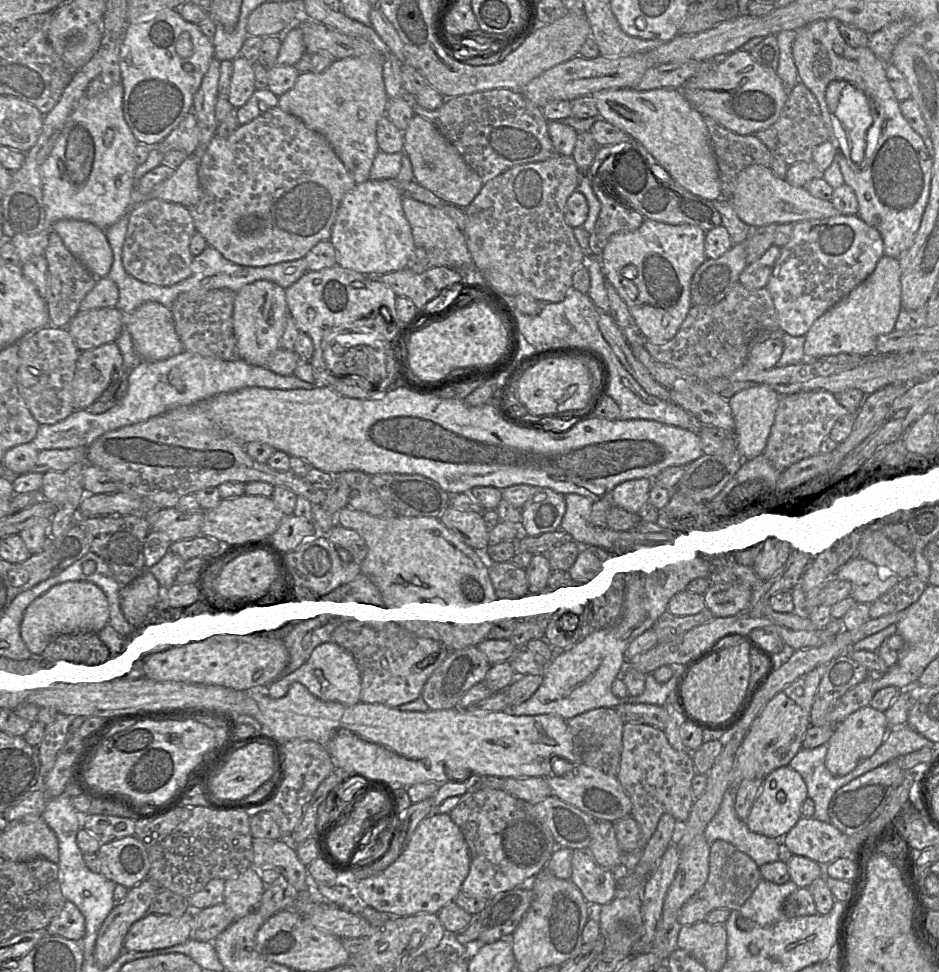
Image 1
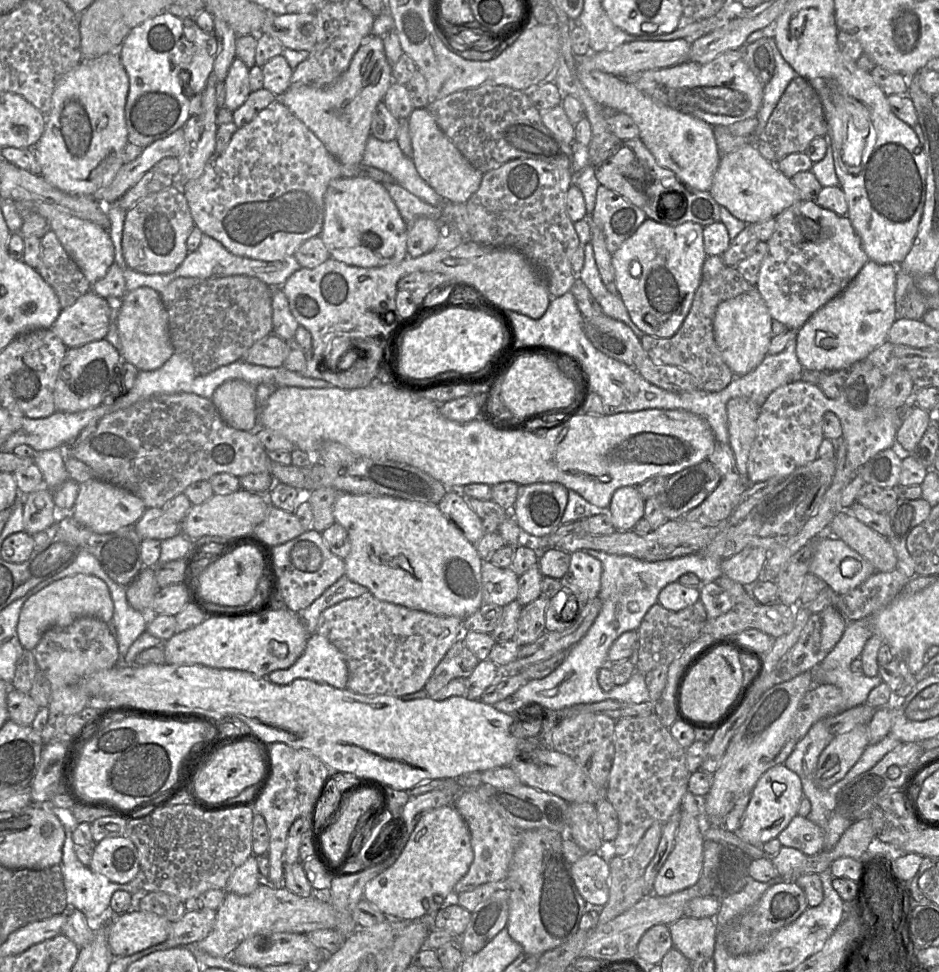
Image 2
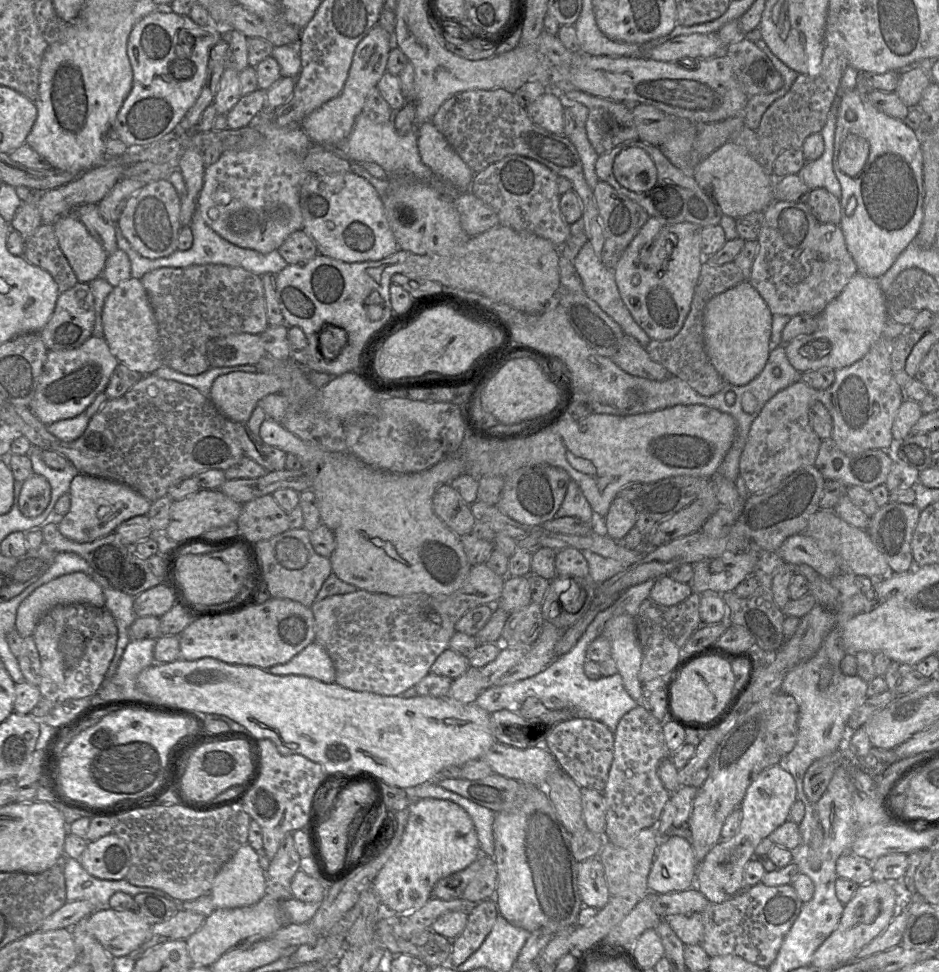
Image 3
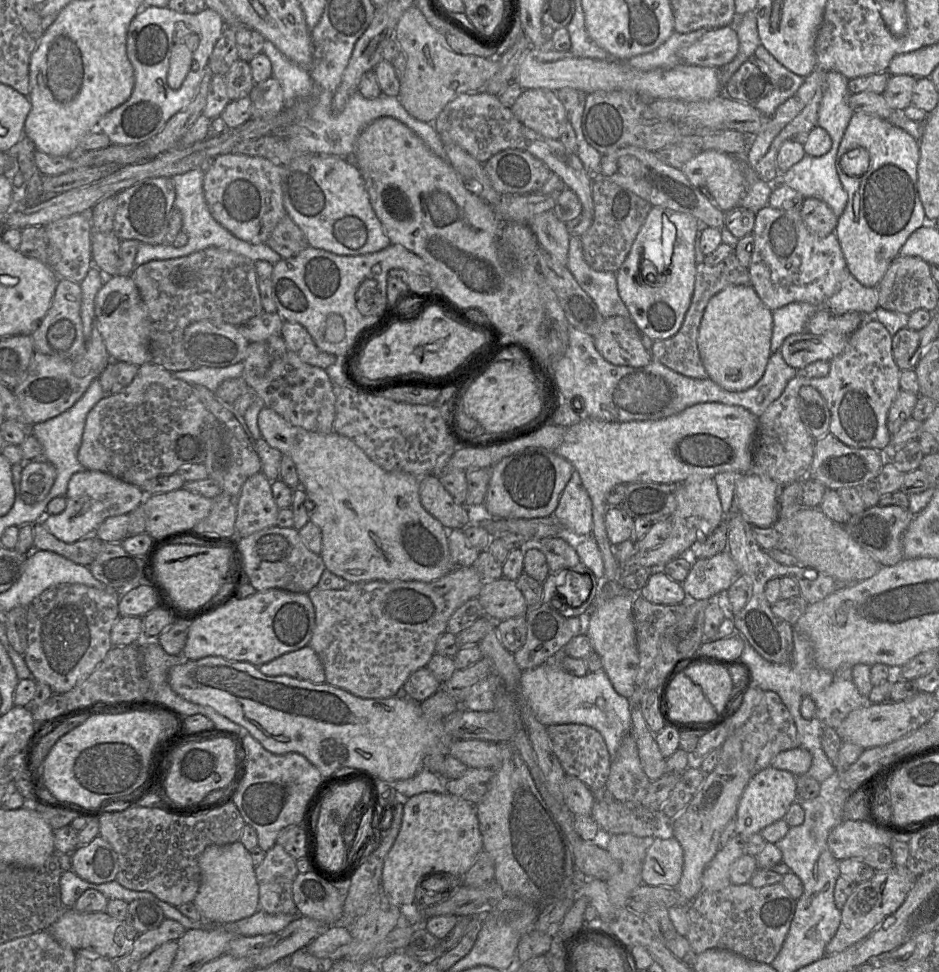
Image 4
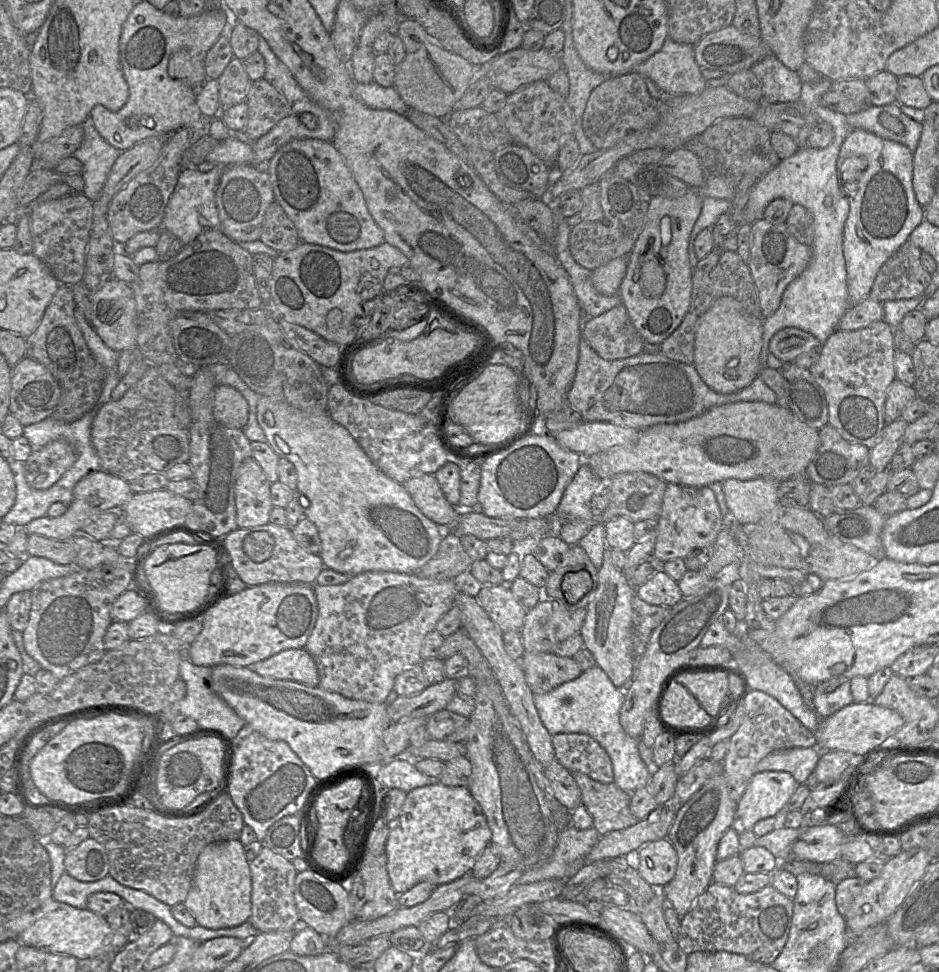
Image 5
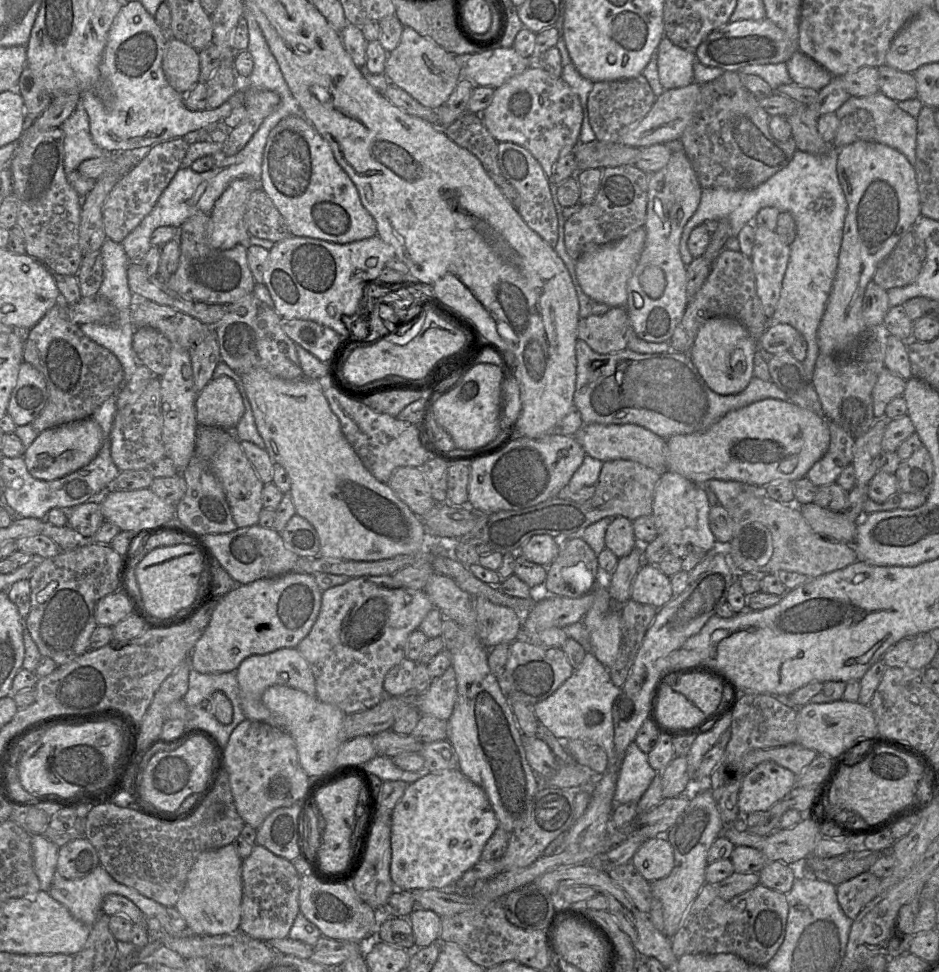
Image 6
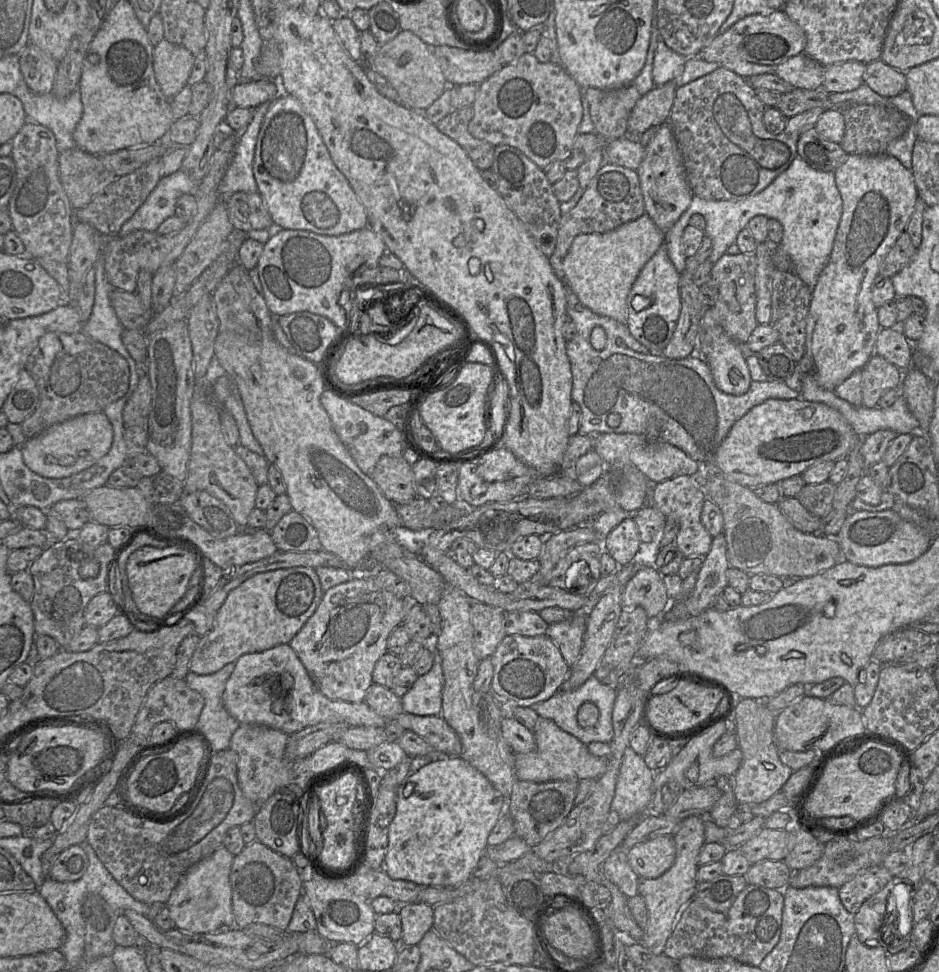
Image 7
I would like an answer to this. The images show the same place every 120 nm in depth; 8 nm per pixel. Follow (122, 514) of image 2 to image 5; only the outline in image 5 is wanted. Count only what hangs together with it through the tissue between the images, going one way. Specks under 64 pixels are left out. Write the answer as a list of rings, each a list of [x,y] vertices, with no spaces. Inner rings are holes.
[[[93,471],[84,476],[73,489],[73,499],[67,511],[59,517],[44,516],[30,521],[23,529],[29,534],[38,534],[57,540],[68,540],[82,529],[86,520],[107,510],[119,510],[131,499],[134,492],[124,479],[104,471]]]

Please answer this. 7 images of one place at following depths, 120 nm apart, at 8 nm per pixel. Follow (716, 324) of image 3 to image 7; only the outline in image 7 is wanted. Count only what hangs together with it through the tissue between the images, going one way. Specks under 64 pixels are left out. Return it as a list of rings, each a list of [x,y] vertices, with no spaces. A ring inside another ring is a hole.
[[[728,342],[713,351],[705,360],[718,389],[731,395],[742,395],[752,381],[746,358],[738,342]]]

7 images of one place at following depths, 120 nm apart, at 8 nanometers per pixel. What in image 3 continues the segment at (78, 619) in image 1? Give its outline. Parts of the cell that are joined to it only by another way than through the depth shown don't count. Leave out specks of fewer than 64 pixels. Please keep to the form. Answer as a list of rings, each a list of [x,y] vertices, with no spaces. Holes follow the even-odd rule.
[[[83,572],[66,574],[40,586],[18,607],[15,628],[22,638],[32,636],[41,617],[59,604],[84,603],[95,607],[105,607],[105,596],[101,586]]]

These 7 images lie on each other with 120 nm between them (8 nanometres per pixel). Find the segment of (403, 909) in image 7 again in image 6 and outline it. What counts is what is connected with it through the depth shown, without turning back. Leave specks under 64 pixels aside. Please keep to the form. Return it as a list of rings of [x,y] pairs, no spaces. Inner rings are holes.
[[[416,907],[407,919],[411,924],[417,947],[427,947],[440,939],[442,917],[437,913]]]

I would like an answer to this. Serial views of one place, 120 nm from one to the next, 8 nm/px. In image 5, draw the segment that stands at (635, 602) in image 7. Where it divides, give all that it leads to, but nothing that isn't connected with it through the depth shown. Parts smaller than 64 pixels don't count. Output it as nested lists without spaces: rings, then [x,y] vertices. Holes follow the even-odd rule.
[[[664,571],[637,587],[636,596],[648,604],[666,607],[672,607],[683,598],[678,582]]]

